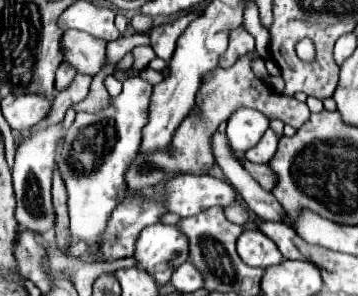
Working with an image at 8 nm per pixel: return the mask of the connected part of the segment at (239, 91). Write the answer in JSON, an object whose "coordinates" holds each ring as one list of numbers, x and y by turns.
{"coordinates":[[253,51,253,53,247,53,245,57,241,57,233,67,229,69,213,69,201,89,197,91,197,109,199,111,191,111,183,123,179,125,179,129,175,131,173,135,173,141,171,141,171,147,167,145,165,149,155,149,155,151,149,151,149,153,139,153,127,173,125,173,125,183,129,189,145,189,145,187,153,187,169,177,173,177,175,173,189,173,189,175,203,175,207,173,215,159,213,159,213,151,211,151,211,139,213,139,213,133,217,131,219,123,221,121,227,121,229,115,239,109,239,107,251,107,251,109,257,109,261,111,263,115,267,115,269,119,281,119,283,123,299,129,307,119,309,119,309,107,305,103,299,103,295,97,289,97,289,95,279,95,279,93,273,93,273,91,267,91,267,85,257,79,251,71,251,63,253,59,257,59,259,53]]}

